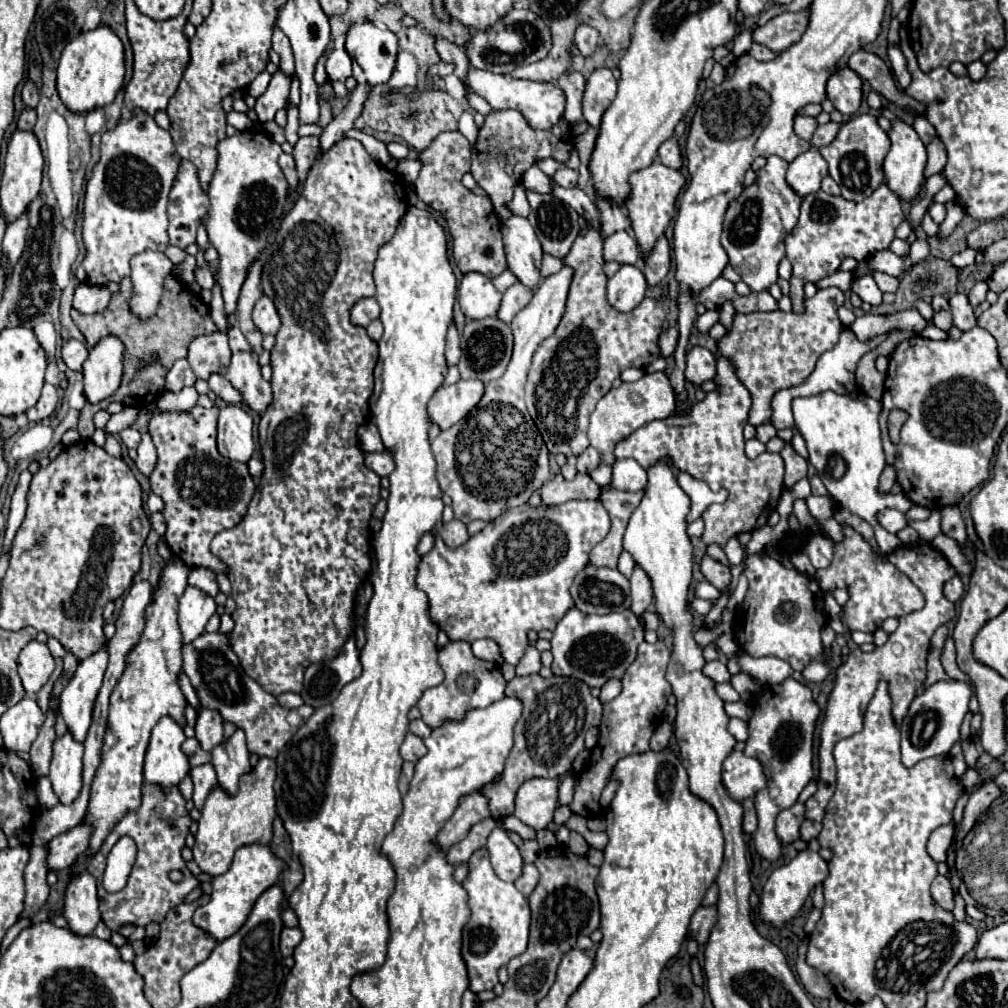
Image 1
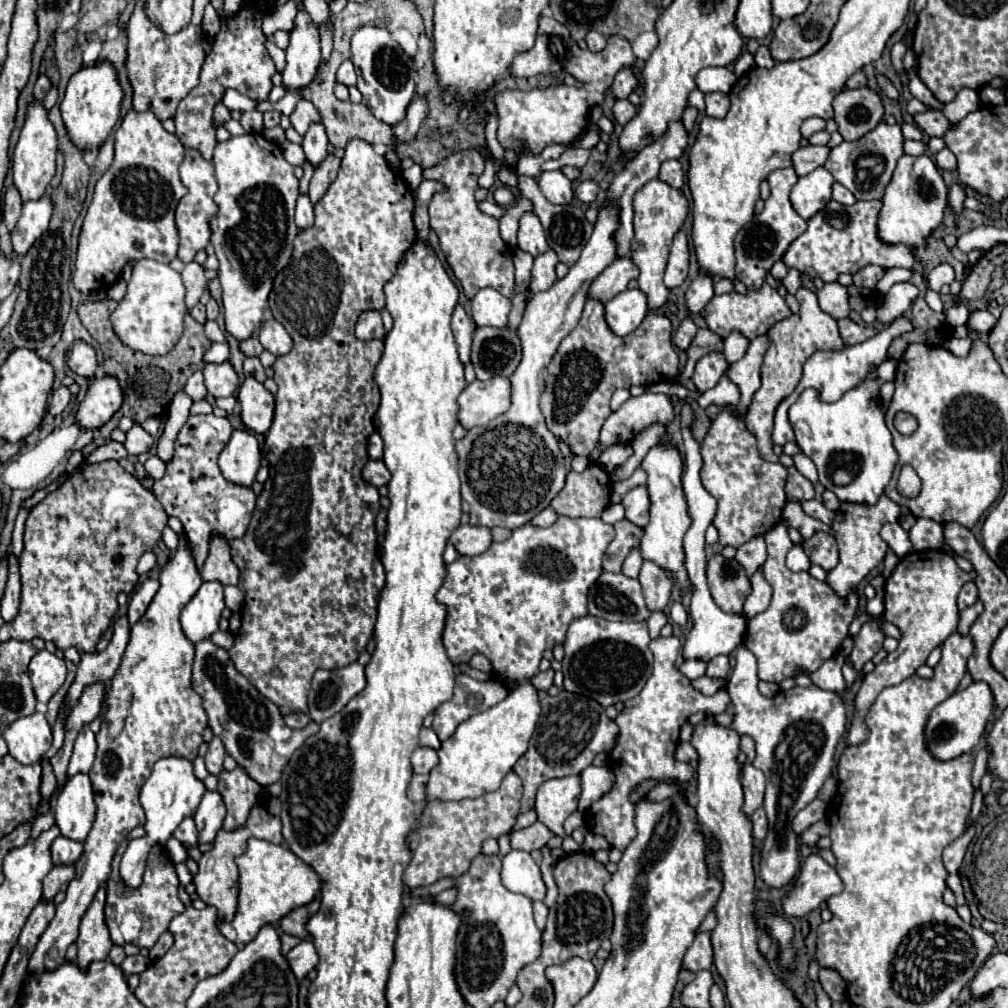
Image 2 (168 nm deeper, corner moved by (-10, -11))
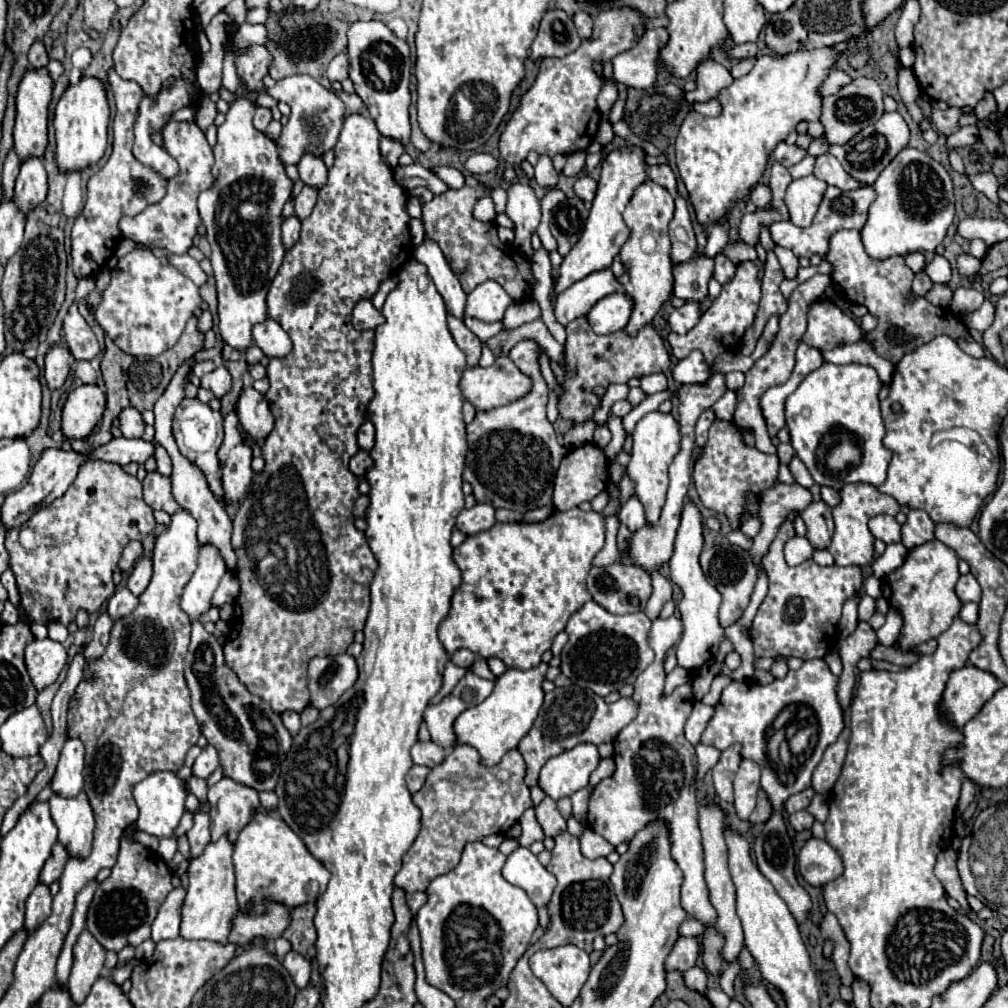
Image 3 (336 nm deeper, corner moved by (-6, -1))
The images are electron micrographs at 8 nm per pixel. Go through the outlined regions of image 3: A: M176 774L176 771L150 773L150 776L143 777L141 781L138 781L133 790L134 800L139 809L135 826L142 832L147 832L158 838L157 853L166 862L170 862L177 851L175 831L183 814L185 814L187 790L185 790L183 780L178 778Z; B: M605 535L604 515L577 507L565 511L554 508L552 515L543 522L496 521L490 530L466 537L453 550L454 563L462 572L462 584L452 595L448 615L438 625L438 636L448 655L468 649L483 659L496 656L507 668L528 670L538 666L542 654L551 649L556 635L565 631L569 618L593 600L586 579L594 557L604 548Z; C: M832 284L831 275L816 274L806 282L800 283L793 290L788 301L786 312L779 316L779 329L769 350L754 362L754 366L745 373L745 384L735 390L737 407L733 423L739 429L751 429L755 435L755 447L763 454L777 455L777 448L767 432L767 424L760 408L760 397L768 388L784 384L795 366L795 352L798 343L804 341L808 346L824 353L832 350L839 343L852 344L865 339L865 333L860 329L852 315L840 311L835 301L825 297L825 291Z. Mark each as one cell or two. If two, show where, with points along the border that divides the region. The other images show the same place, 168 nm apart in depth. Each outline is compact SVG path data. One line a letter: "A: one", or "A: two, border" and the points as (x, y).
A: one
B: one
C: two, border (824, 296), (814, 301), (807, 309), (806, 328), (802, 335), (803, 340)

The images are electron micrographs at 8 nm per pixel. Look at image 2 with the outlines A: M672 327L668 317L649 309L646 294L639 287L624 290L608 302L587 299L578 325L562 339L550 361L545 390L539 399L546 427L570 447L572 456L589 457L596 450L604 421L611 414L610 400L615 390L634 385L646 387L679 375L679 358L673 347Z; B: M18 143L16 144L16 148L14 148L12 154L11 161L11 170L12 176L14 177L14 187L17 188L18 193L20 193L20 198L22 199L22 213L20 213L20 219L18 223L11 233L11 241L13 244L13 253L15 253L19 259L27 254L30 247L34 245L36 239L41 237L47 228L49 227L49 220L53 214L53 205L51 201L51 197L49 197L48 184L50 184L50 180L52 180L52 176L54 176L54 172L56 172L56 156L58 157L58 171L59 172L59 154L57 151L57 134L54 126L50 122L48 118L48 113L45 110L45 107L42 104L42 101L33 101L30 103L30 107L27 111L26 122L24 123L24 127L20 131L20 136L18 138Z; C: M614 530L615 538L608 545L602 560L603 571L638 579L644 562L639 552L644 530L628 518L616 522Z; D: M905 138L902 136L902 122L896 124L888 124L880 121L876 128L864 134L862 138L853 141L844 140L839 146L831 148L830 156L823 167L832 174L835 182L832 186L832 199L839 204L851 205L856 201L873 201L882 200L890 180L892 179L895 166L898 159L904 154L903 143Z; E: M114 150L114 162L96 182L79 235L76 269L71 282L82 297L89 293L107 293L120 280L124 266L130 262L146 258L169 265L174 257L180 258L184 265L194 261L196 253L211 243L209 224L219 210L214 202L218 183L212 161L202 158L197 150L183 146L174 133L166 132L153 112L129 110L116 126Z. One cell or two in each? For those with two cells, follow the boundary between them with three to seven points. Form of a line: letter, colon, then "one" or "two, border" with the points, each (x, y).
A: two, border (605, 302), (605, 322), (615, 333), (623, 336), (637, 327), (650, 310)
B: two, border (48, 192), (37, 199), (29, 199), (23, 203)
C: two, border (638, 548), (635, 547), (624, 558), (621, 572)
D: two, border (835, 182), (841, 183), (856, 200)
E: two, border (187, 148), (178, 168), (179, 178), (186, 192), (174, 210), (178, 234), (177, 256)

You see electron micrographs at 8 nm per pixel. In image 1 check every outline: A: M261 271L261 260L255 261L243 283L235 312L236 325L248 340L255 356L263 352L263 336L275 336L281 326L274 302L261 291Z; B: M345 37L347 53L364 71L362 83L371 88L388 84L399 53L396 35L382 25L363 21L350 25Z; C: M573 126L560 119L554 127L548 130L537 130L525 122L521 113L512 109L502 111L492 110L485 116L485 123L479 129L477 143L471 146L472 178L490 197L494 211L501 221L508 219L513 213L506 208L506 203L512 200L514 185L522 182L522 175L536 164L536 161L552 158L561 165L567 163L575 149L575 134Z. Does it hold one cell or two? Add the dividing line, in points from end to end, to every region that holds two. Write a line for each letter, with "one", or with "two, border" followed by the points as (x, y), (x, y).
A: two, border (262, 293), (254, 303), (251, 321), (263, 335)
B: one
C: one

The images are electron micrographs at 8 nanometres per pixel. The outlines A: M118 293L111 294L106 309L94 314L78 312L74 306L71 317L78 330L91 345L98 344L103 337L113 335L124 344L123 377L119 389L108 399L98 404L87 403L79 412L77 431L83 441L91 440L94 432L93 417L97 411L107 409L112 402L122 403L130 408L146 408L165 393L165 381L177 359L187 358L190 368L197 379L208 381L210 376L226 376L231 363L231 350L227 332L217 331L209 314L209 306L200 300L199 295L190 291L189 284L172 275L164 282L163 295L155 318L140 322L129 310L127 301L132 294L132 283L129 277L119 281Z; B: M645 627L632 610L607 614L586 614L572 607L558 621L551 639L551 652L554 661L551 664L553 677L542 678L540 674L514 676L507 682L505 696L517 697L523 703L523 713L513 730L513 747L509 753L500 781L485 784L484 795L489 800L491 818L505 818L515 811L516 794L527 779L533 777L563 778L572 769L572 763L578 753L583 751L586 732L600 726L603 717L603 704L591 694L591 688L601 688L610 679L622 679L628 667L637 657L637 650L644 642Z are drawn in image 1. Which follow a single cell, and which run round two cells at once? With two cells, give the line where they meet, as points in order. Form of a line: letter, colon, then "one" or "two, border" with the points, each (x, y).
A: two, border (216, 329), (210, 334), (198, 335), (189, 344), (187, 357)
B: two, border (553, 676), (572, 676), (578, 678), (590, 688)

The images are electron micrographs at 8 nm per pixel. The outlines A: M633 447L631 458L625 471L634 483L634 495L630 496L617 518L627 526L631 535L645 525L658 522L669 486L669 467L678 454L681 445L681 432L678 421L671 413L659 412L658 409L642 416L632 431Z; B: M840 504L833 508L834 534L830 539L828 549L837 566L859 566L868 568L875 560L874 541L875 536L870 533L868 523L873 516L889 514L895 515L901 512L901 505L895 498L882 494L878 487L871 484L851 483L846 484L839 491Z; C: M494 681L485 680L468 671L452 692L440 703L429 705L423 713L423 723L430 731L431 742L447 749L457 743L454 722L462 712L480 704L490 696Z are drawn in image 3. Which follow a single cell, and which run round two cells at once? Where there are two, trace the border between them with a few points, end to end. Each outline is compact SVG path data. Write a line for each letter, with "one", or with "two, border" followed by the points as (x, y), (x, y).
A: two, border (634, 494), (644, 508), (647, 524)
B: one
C: one

